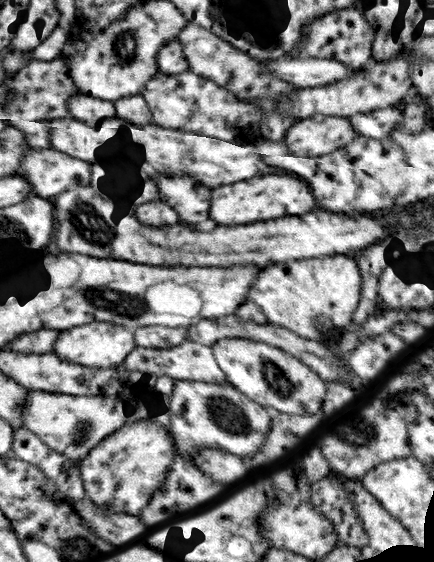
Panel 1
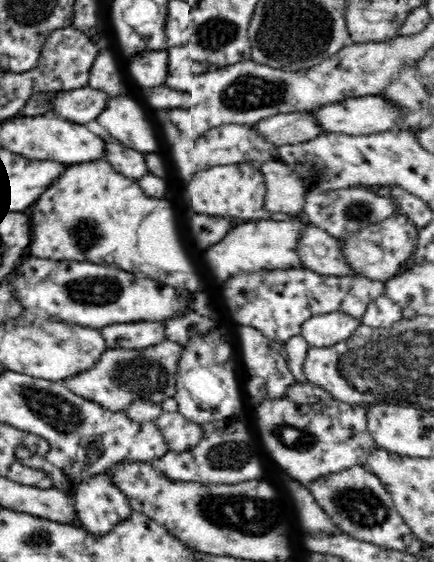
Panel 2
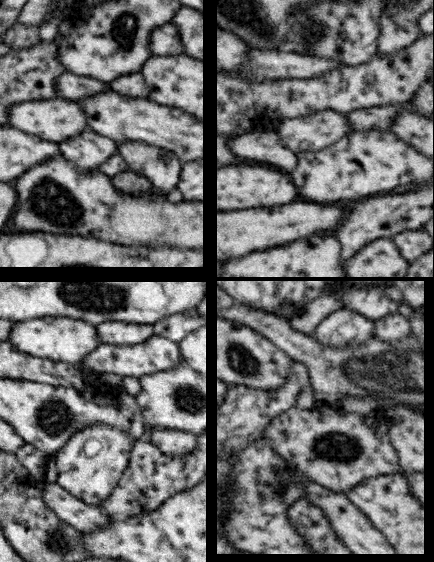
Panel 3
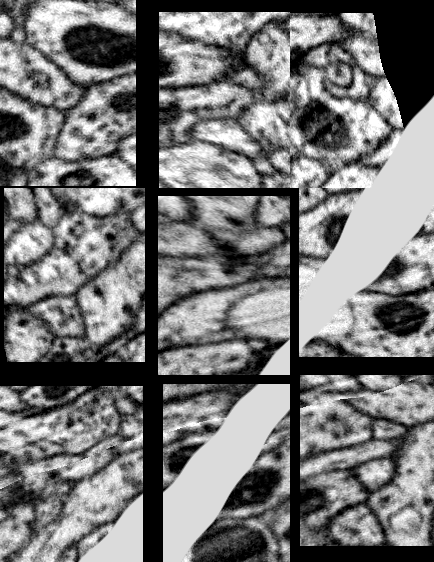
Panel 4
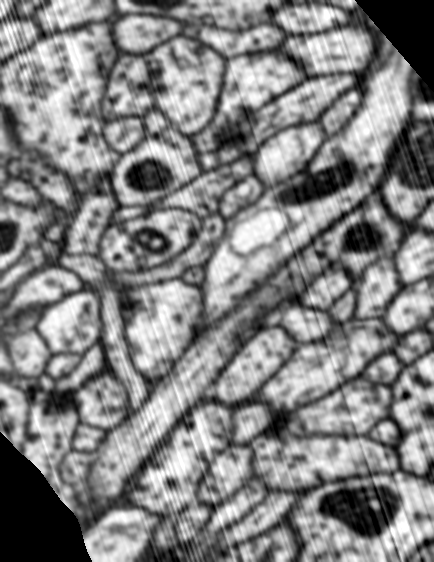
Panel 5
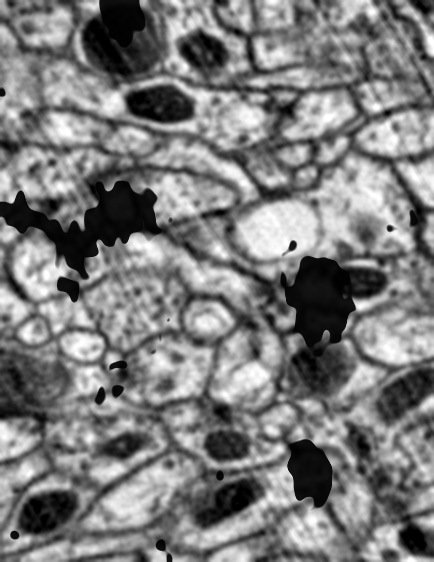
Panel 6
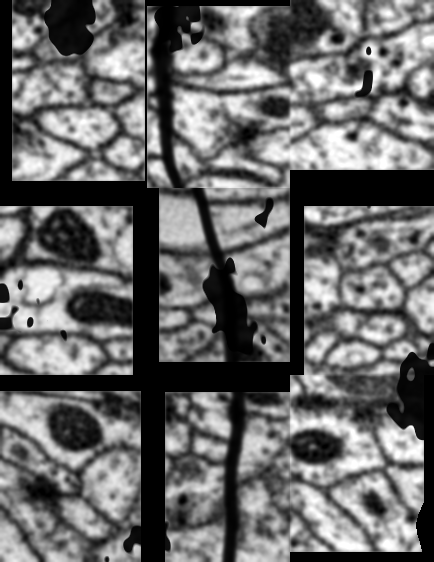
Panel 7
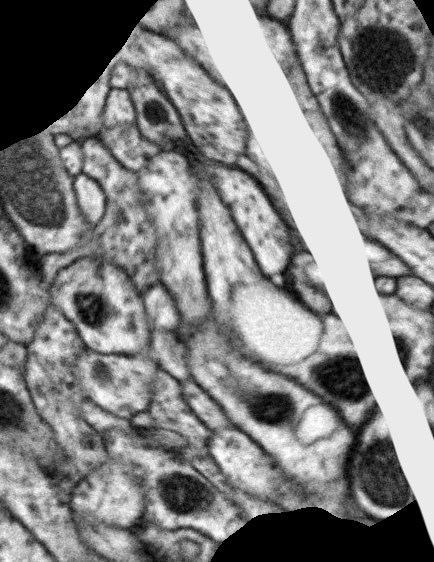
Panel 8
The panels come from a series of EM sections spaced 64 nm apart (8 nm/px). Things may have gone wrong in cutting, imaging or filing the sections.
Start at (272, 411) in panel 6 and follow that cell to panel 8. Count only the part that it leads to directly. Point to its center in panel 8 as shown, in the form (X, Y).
(99, 420)

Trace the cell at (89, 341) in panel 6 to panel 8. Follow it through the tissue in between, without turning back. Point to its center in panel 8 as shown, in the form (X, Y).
(92, 202)

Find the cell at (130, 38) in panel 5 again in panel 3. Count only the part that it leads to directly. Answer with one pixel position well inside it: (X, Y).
(83, 518)

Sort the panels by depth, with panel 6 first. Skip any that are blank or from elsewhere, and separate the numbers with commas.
6, 2, 4, 8, 7, 3, 1, 5

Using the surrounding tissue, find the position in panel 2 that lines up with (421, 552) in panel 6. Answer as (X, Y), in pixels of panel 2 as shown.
(30, 551)

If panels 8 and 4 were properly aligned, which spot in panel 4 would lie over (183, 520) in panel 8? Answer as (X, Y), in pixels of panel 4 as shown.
(324, 97)

